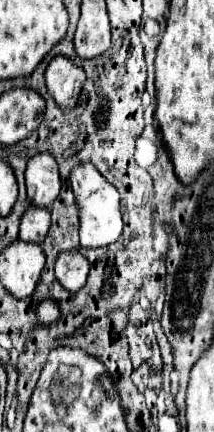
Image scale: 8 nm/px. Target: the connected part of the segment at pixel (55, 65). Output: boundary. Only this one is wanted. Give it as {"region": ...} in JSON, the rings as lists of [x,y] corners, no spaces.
{"region":[[[63,56],[53,58],[45,70],[47,90],[63,112],[71,112],[77,106],[83,82],[85,82],[85,72]]]}

